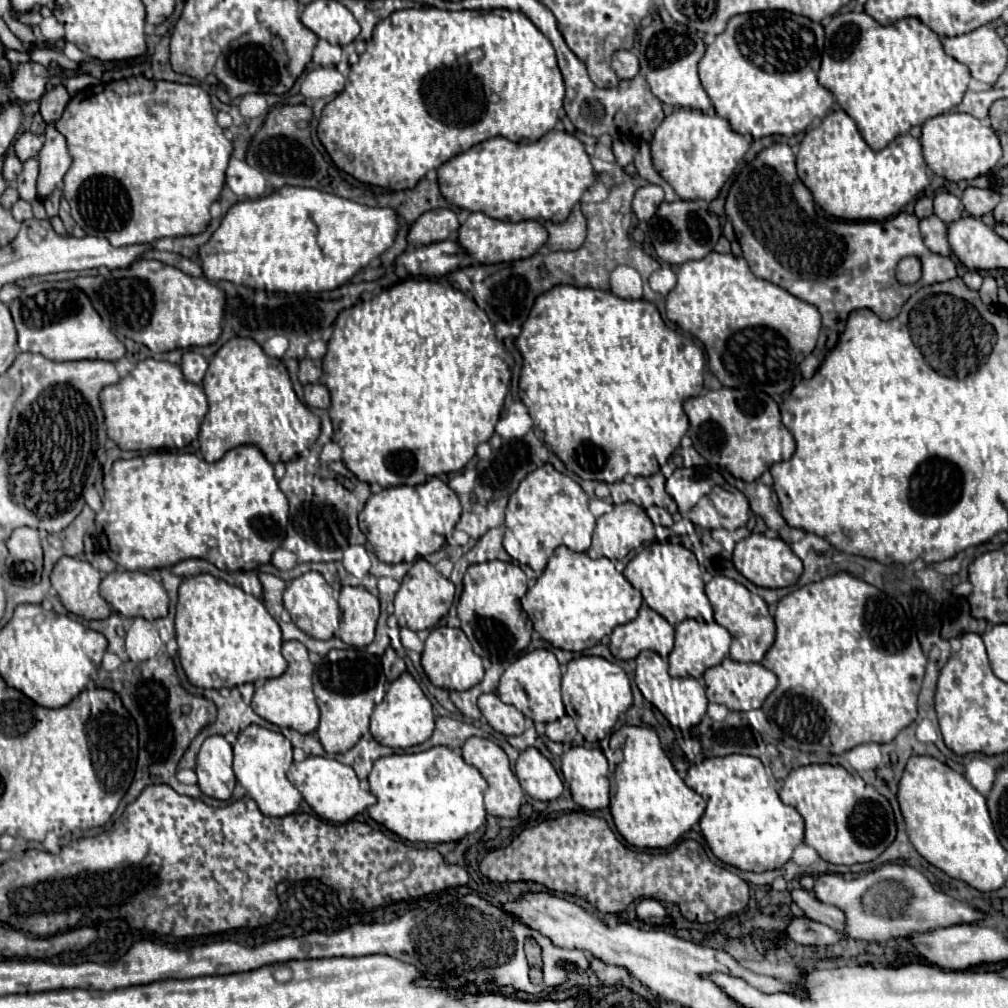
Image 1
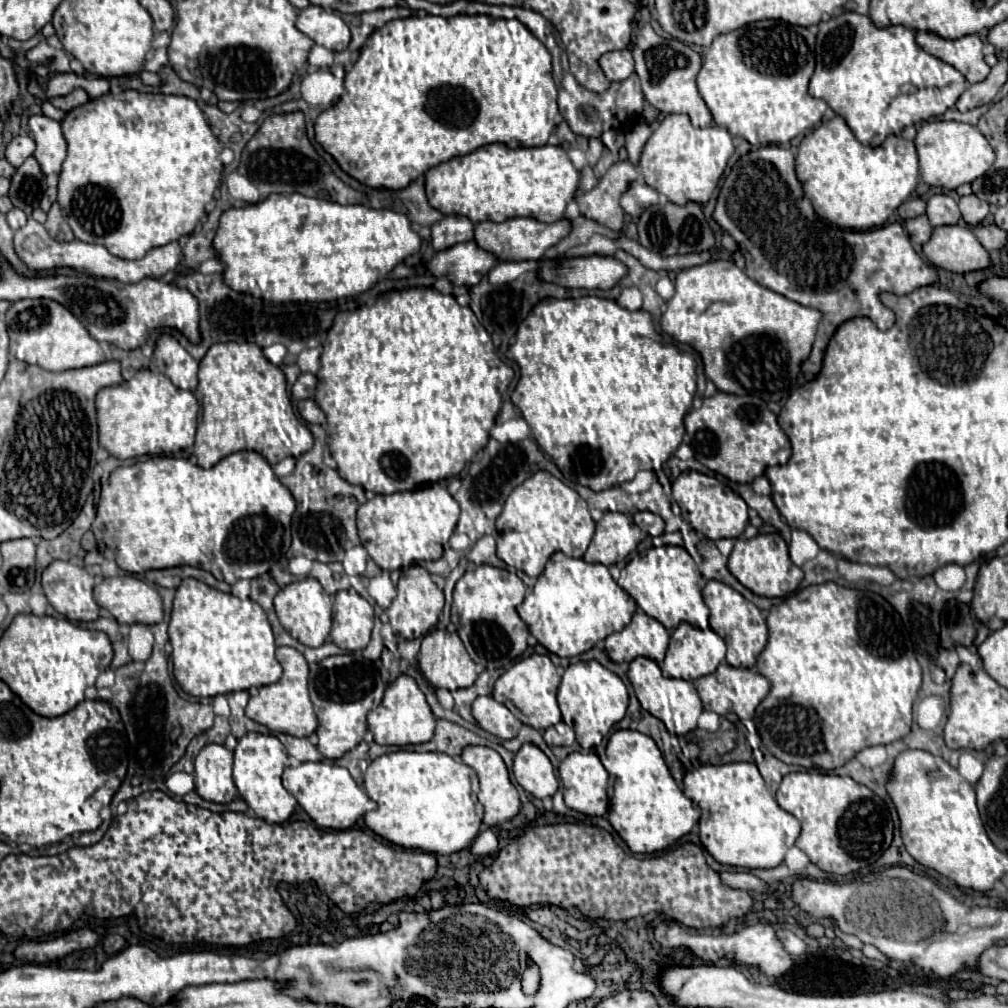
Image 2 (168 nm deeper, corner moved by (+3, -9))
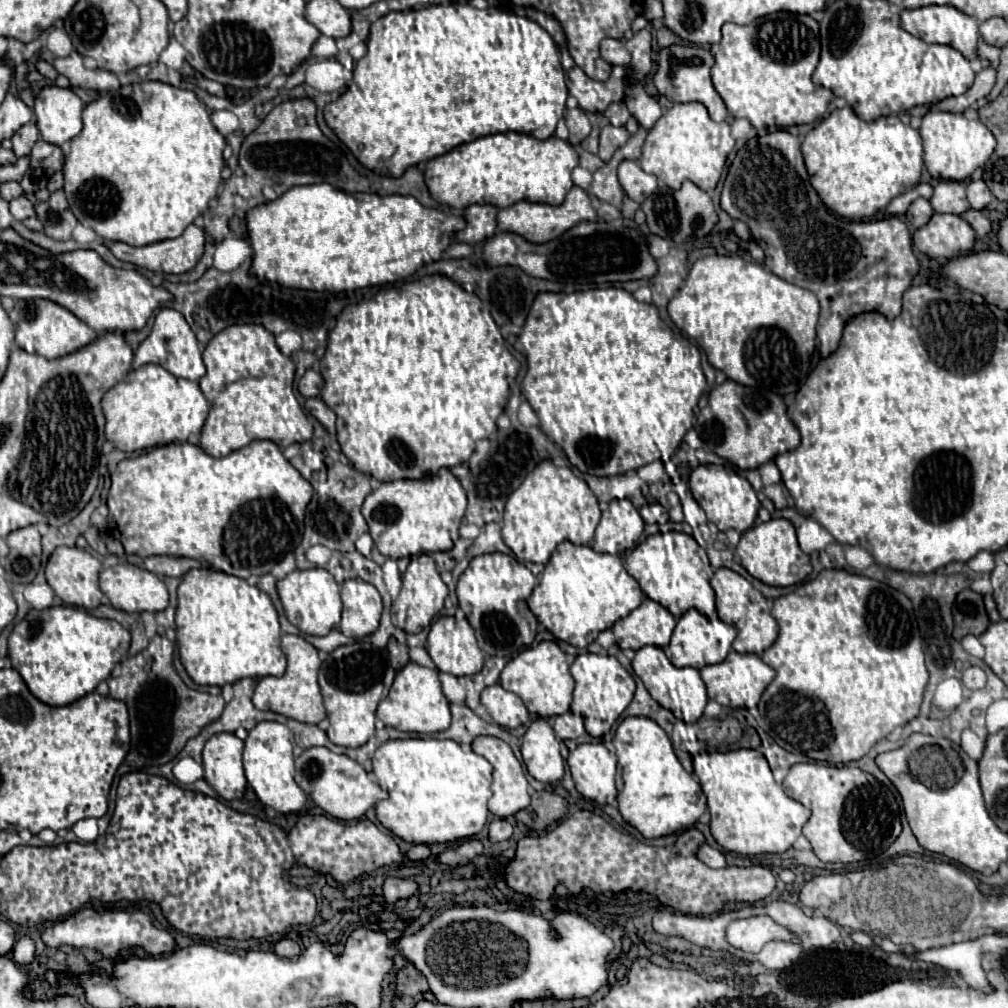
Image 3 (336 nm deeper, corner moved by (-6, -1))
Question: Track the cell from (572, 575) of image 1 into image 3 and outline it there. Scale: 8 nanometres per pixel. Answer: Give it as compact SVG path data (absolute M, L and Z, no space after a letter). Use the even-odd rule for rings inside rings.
M560 542L544 566L540 584L528 598L528 608L558 640L586 648L602 630L612 628L616 620L628 616L640 602L642 590L618 556L594 552L590 546Z

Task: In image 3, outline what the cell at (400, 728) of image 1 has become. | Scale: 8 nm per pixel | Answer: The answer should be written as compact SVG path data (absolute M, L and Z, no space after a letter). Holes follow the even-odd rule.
M408 662L394 678L390 694L380 702L376 716L386 724L402 732L416 734L434 734L442 732L450 726L450 704L440 688L438 670L418 666L416 662Z

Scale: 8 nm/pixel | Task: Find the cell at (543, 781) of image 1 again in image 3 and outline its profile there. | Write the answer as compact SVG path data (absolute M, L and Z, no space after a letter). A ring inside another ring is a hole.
M536 718L522 736L522 758L532 778L556 784L564 776L560 742L546 718Z

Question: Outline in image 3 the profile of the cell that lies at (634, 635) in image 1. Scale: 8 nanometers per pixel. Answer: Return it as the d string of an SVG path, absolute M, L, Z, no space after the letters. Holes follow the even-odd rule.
M644 598L636 610L612 626L612 632L622 650L638 650L648 644L664 648L670 642L674 626L676 618L662 604Z

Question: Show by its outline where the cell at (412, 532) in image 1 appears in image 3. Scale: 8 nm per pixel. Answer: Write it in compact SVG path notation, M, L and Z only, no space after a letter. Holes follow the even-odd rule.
M442 468L438 474L422 480L384 482L366 496L362 514L380 554L398 560L412 554L450 550L454 545L450 533L458 533L467 503L466 492L458 478L448 468Z

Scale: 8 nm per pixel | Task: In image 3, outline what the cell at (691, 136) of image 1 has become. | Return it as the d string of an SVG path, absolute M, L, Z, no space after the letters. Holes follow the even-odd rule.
M676 102L648 130L646 142L642 146L640 168L648 174L654 174L672 190L678 190L684 180L694 182L702 190L712 190L720 180L728 152L732 152L734 144L736 142L730 134L730 124L714 122L708 116L706 106L702 106L700 102L688 102L688 104Z

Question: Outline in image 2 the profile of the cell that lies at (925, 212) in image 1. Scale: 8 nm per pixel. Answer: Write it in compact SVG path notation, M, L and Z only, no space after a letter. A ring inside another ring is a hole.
M921 198L907 200L903 206L899 206L899 214L901 214L903 220L911 220L911 218L923 216L925 214L925 202Z

